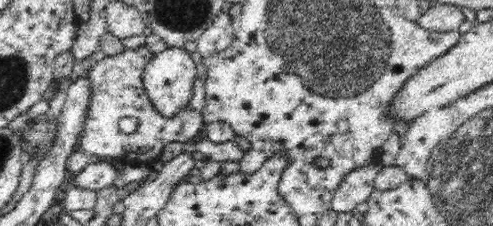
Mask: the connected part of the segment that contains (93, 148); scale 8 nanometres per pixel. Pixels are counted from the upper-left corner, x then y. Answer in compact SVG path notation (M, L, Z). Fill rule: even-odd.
M146 43L135 49L124 49L116 55L107 55L97 61L89 70L88 77L92 84L90 105L80 137L80 148L93 157L112 157L122 160L140 160L148 162L161 155L164 146L169 142L191 142L199 139L199 134L205 130L205 122L201 116L205 106L204 81L197 75L193 80L191 98L187 106L183 106L179 113L171 118L163 116L155 105L148 99L143 86L143 71L146 64L155 56ZM121 118L136 118L137 130L125 134L119 130Z

